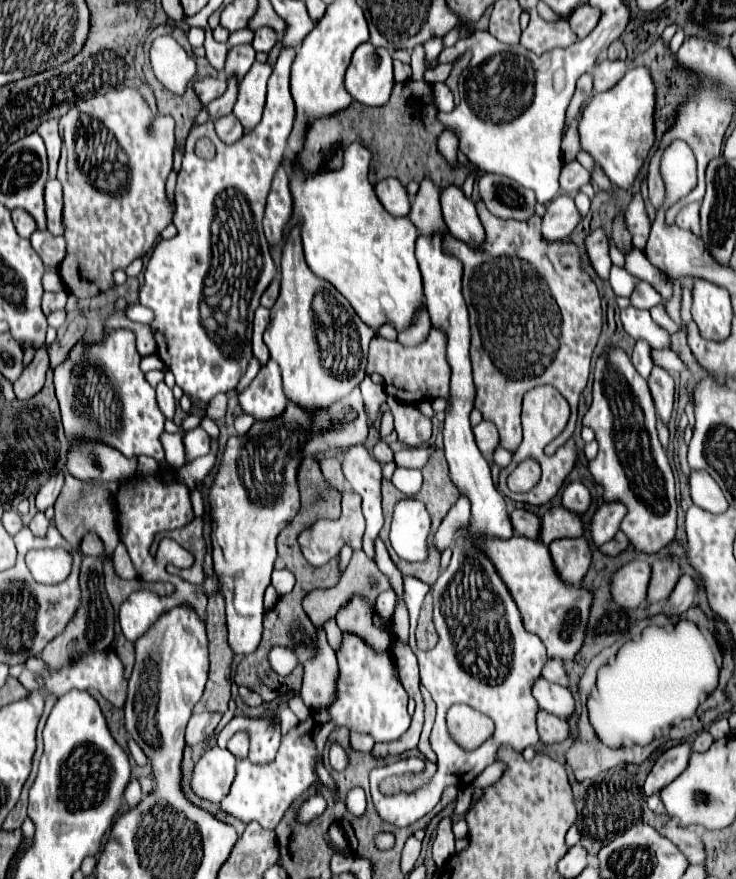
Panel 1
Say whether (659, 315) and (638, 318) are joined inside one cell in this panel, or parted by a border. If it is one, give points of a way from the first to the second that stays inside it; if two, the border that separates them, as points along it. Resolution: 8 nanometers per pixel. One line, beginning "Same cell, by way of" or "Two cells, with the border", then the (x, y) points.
Two cells, with the border (650, 310), (652, 319), (660, 327), (662, 327), (662, 329), (665, 329), (671, 335)

